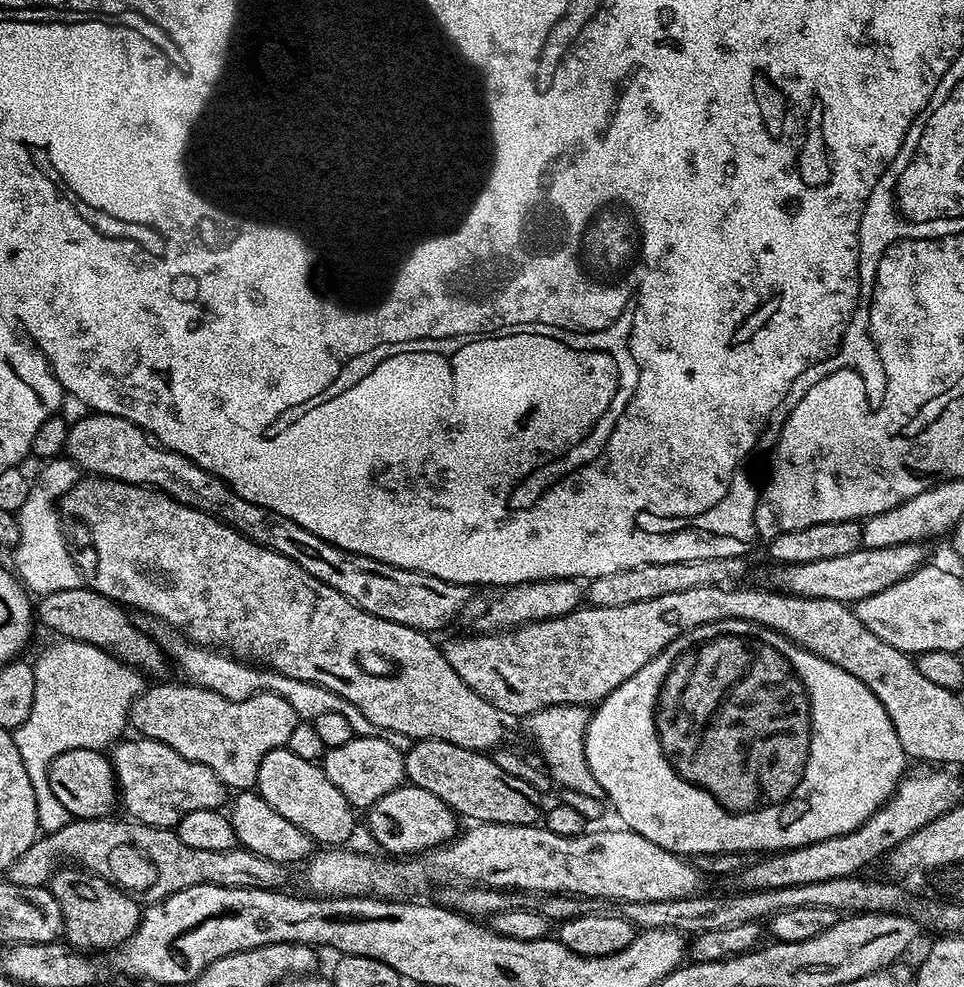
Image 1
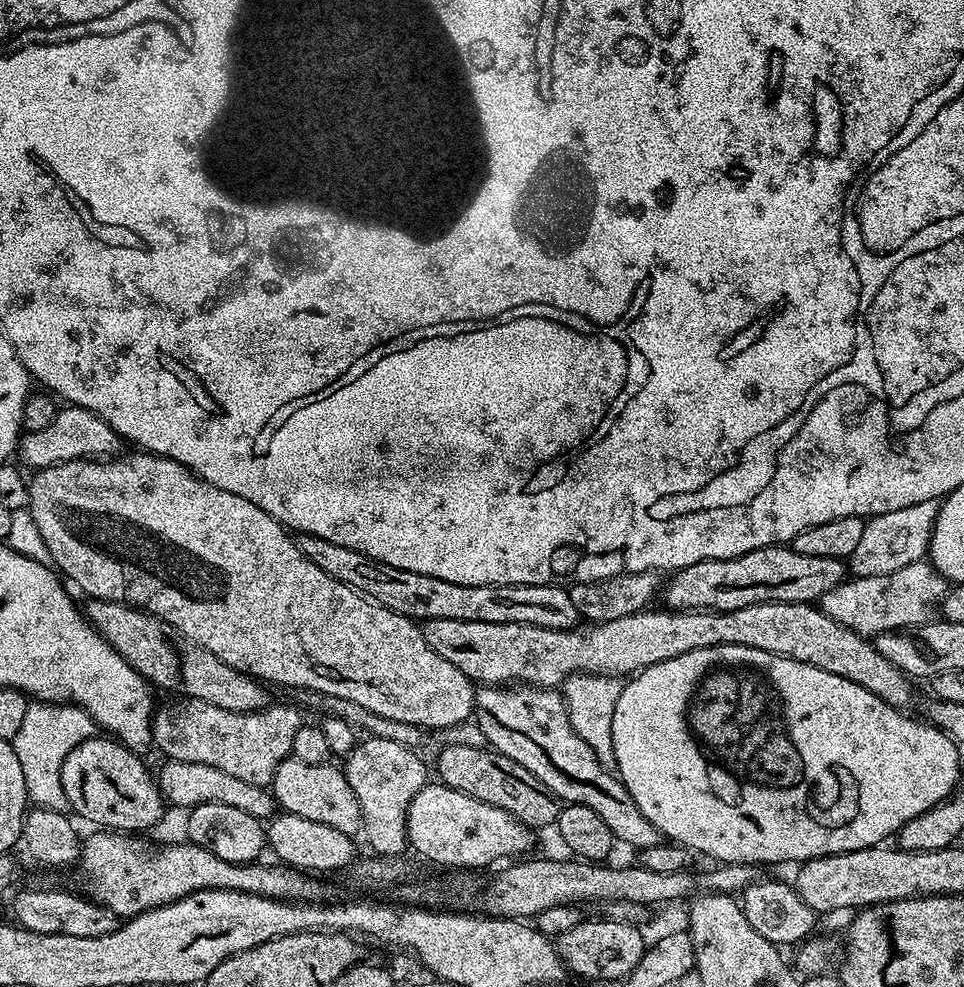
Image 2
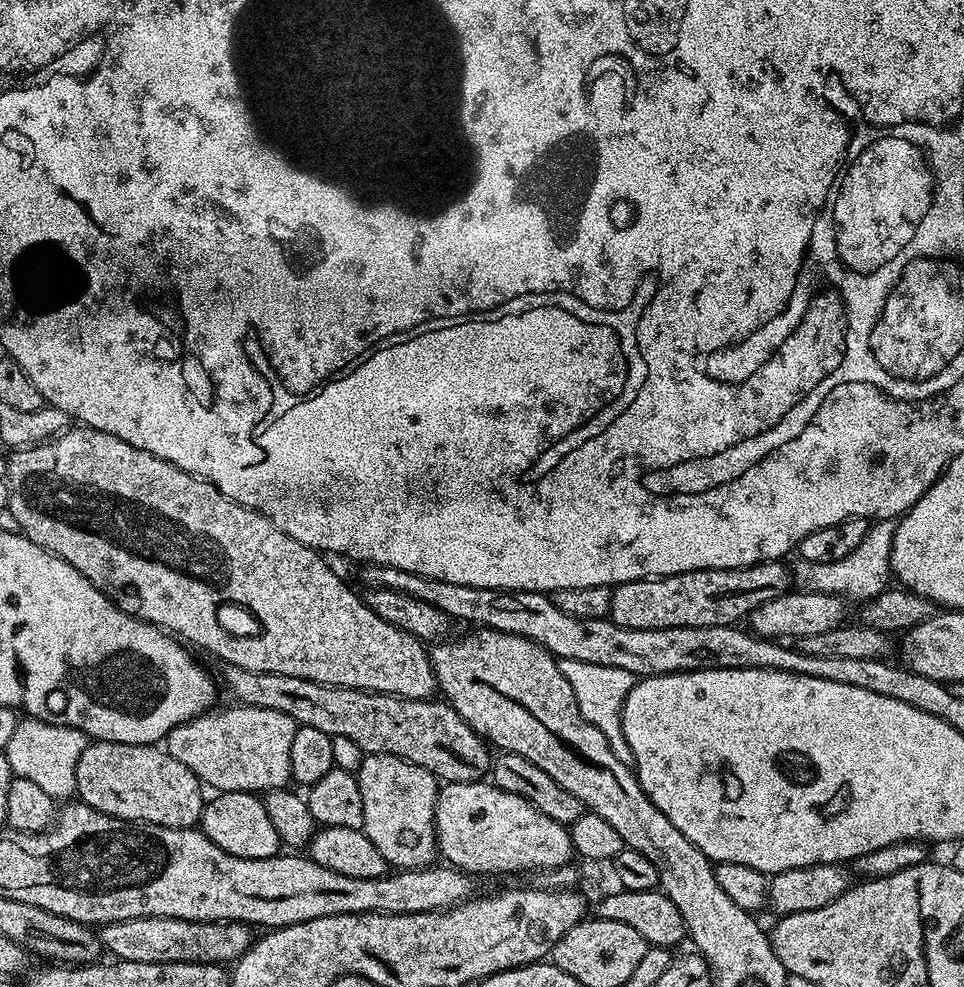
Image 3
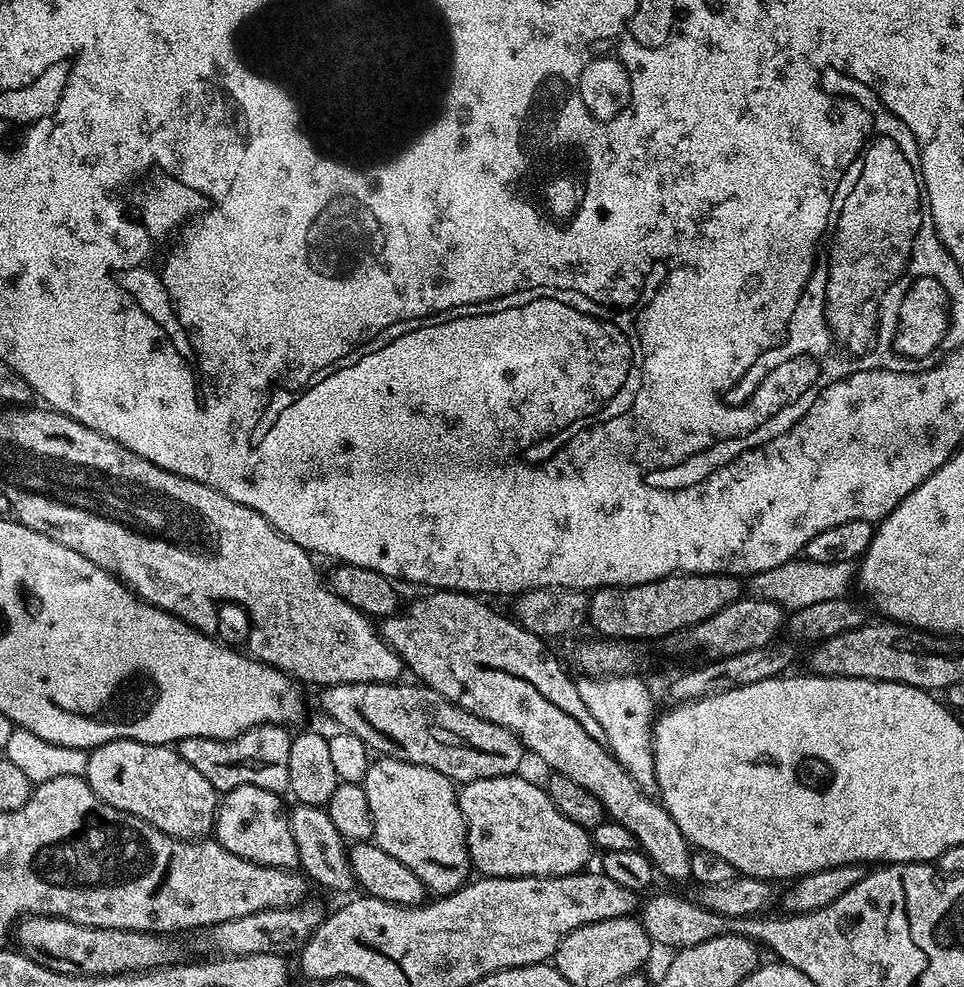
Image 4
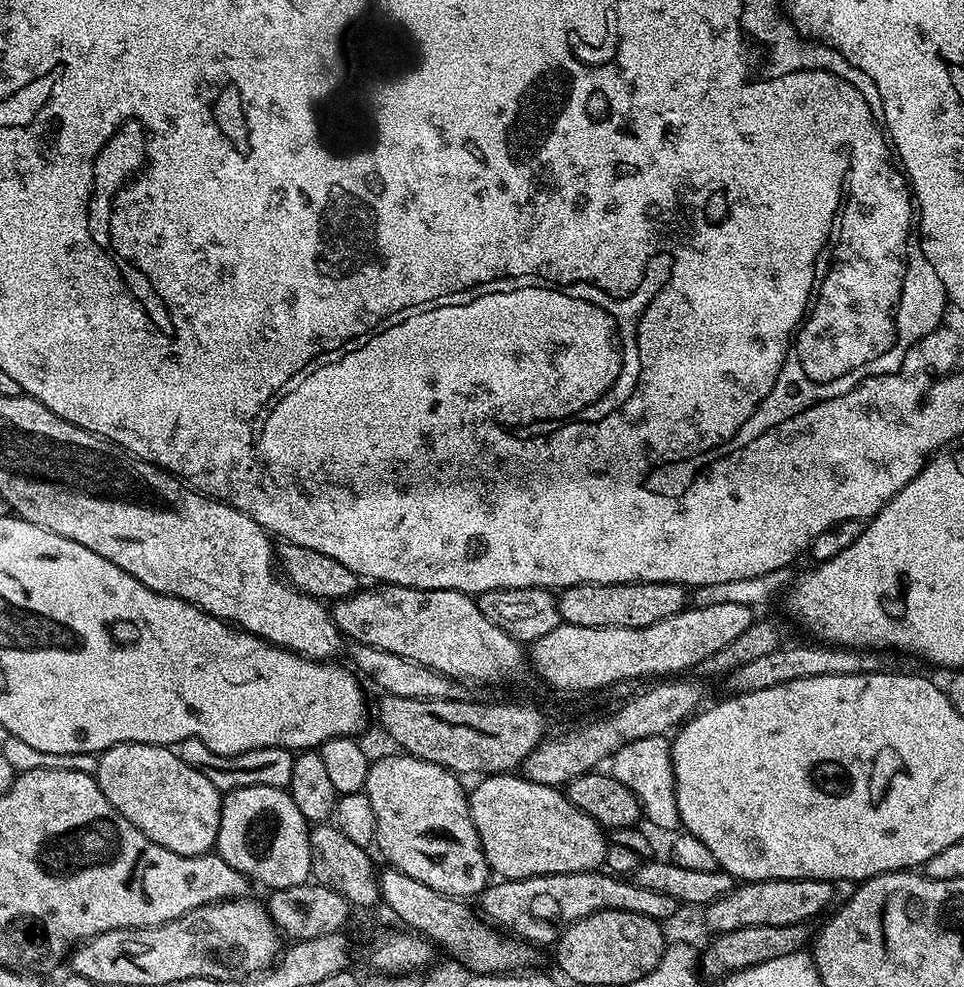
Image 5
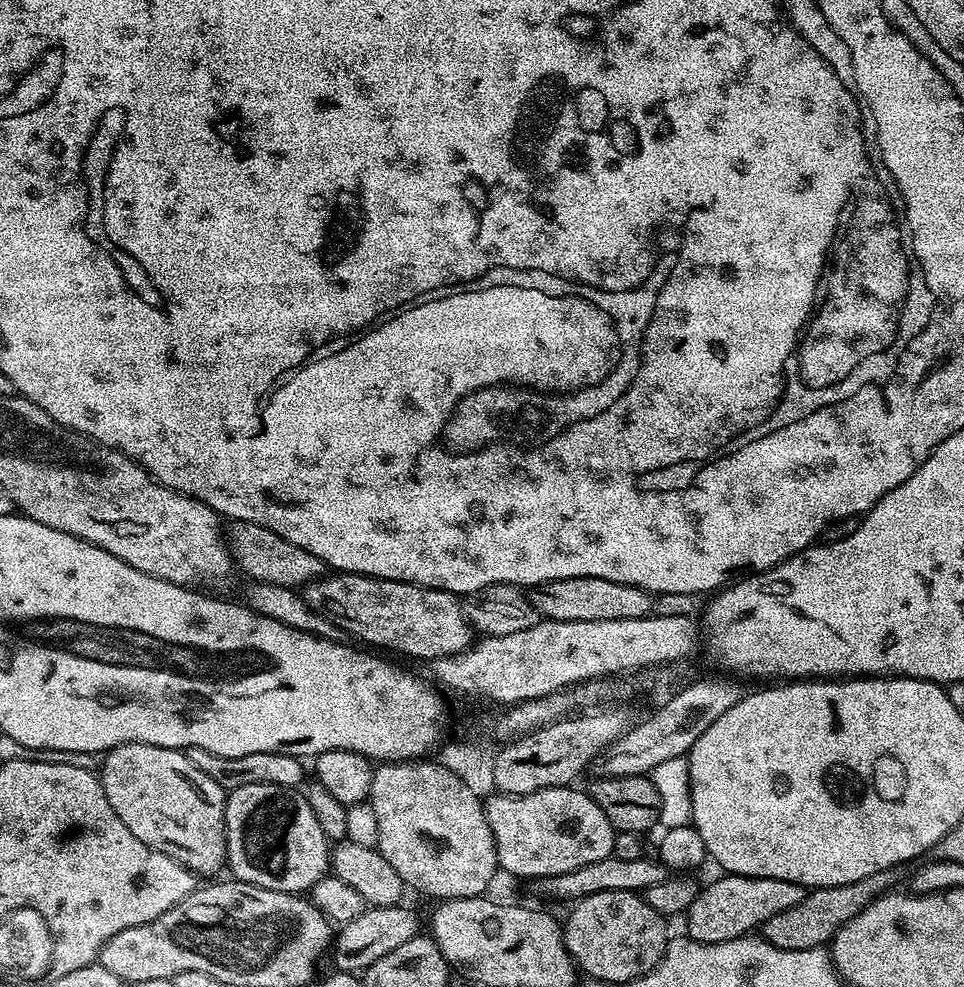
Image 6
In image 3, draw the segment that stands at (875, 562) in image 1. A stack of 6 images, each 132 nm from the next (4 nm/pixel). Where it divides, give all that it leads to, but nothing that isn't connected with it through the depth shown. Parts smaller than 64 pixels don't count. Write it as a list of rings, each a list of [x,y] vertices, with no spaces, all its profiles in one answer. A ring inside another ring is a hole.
[[[778,560],[745,568],[699,568],[673,576],[631,580],[612,588],[608,616],[630,630],[666,630],[682,626],[726,626],[743,621],[762,602],[778,598],[790,588],[790,568]]]

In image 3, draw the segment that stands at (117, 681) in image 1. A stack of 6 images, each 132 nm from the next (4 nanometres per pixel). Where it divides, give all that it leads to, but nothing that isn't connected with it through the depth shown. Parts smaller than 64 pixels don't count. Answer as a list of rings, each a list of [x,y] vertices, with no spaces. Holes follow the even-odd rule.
[[[24,718],[2,750],[6,754],[6,762],[10,762],[13,777],[27,778],[45,794],[50,794],[53,800],[64,802],[76,796],[78,758],[82,758],[89,743],[90,738],[82,730],[74,730],[61,724],[48,724],[44,720]]]

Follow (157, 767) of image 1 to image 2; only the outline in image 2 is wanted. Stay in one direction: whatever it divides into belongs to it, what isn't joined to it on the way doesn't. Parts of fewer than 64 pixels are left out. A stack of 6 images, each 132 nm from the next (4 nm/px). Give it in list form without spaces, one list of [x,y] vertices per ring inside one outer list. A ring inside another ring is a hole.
[[[168,760],[158,771],[160,792],[165,801],[176,808],[191,810],[199,804],[221,804],[222,806],[235,806],[236,809],[250,814],[250,818],[258,818],[267,822],[277,815],[278,805],[271,791],[262,786],[253,786],[251,782],[242,782],[231,774],[226,774],[214,766],[202,766],[202,762],[178,762]]]

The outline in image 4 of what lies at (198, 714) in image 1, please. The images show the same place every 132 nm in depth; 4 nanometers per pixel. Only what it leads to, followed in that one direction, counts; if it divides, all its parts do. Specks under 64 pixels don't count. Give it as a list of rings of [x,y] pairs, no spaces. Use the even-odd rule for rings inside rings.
[[[257,724],[255,728],[246,730],[241,736],[236,736],[232,740],[211,740],[195,736],[179,741],[178,751],[210,786],[214,786],[217,793],[223,794],[234,790],[238,786],[262,786],[262,790],[270,790],[277,794],[288,792],[290,782],[290,746],[292,745],[293,733],[284,726],[273,726],[270,724]]]

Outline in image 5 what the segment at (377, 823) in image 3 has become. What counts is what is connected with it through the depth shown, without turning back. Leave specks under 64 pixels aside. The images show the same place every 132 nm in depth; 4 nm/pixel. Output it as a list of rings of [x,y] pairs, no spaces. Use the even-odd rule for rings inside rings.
[[[407,754],[396,755],[400,756],[373,759],[368,765],[364,791],[374,806],[374,818],[378,818],[375,847],[380,848],[391,867],[397,868],[402,874],[410,874],[410,878],[418,878],[422,886],[430,886],[430,890],[438,890],[438,894],[457,898],[479,897],[490,883],[490,869],[478,830],[470,818],[469,793],[466,788],[464,792],[460,785],[461,777],[434,762]]]

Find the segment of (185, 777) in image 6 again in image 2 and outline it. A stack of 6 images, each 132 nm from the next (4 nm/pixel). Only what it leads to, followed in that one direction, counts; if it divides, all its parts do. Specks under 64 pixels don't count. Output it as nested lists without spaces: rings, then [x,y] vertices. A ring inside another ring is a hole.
[[[93,738],[82,742],[74,750],[70,750],[70,754],[66,754],[66,762],[62,762],[62,790],[66,790],[66,798],[68,799],[69,809],[74,813],[77,812],[84,820],[89,820],[90,823],[96,824],[92,826],[99,826],[104,830],[115,830],[117,832],[123,832],[125,834],[140,834],[143,833],[143,828],[152,828],[160,819],[164,816],[164,808],[166,809],[166,801],[164,795],[160,792],[160,785],[157,777],[148,773],[146,765],[140,761],[141,757],[132,749],[124,747],[119,740],[115,738],[104,738],[108,740],[100,740],[101,738]]]

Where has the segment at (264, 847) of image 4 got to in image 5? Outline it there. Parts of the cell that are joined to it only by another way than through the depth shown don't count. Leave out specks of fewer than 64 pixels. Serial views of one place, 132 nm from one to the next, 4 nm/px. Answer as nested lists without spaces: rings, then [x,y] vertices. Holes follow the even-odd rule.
[[[246,786],[236,788],[223,797],[220,806],[220,829],[215,851],[234,870],[248,877],[249,881],[265,884],[268,890],[279,890],[309,883],[312,876],[310,854],[310,825],[302,810],[294,806],[294,798],[285,789],[274,786]]]

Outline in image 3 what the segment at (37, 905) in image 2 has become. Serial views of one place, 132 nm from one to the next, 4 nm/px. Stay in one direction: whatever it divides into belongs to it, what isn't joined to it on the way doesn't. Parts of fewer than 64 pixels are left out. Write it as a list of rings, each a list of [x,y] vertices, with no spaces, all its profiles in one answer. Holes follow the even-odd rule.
[[[165,916],[130,918],[122,922],[99,925],[98,935],[105,953],[113,952],[116,960],[169,964],[223,964],[239,960],[254,942],[253,929],[239,922],[179,920]]]

